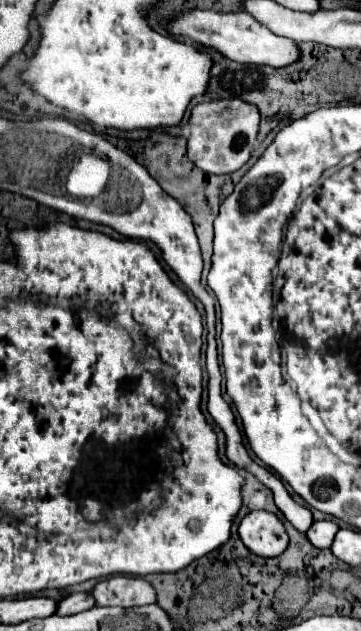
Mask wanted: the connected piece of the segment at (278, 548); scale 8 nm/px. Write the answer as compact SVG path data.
M265 510L249 512L239 524L239 538L257 556L275 558L285 552L289 536L281 520Z

